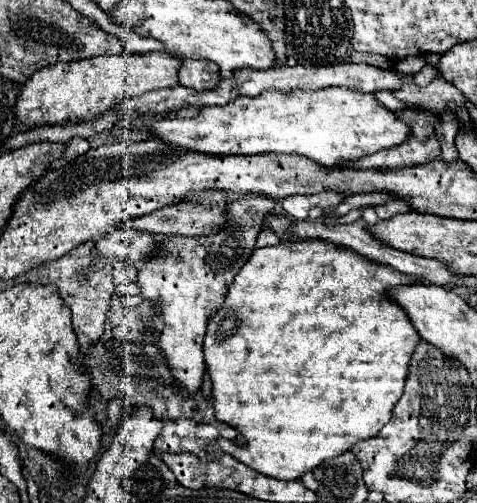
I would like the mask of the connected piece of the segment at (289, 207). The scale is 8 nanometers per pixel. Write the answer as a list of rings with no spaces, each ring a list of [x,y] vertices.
[[[292,196],[292,198],[282,200],[282,208],[286,210],[286,214],[290,218],[294,218],[294,220],[306,220],[310,204],[308,204],[308,200],[302,200],[302,196]]]

